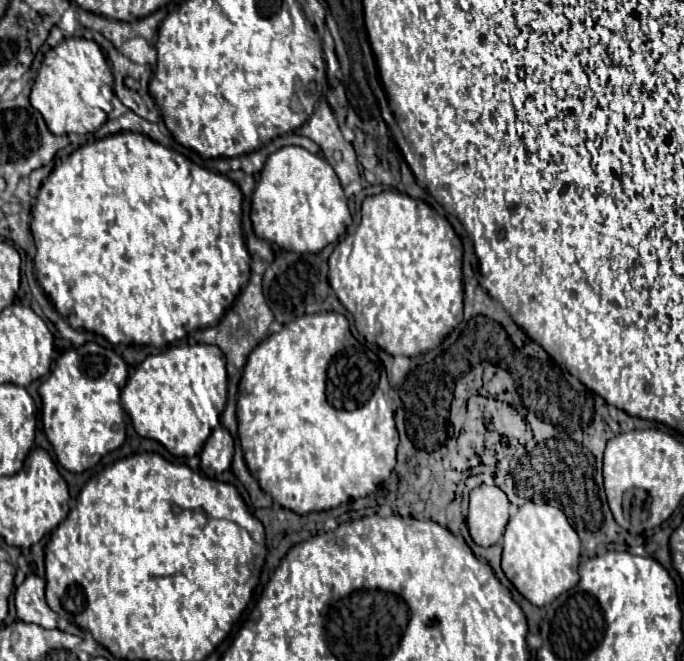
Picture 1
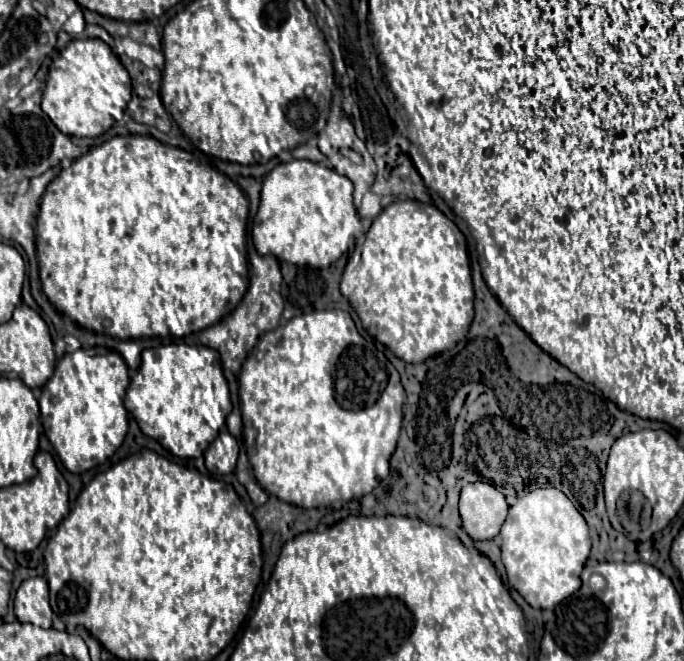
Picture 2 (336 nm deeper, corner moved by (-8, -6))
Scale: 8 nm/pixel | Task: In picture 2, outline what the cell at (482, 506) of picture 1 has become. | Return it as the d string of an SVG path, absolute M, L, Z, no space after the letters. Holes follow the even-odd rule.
M473 482L461 490L459 514L465 532L473 540L491 540L507 518L505 496L487 482Z

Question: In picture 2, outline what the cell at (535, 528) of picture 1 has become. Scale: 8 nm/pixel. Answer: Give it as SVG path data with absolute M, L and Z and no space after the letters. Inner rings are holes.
M537 488L519 496L501 528L501 560L509 584L533 608L555 608L581 588L579 574L589 550L591 538L585 518L557 488Z

